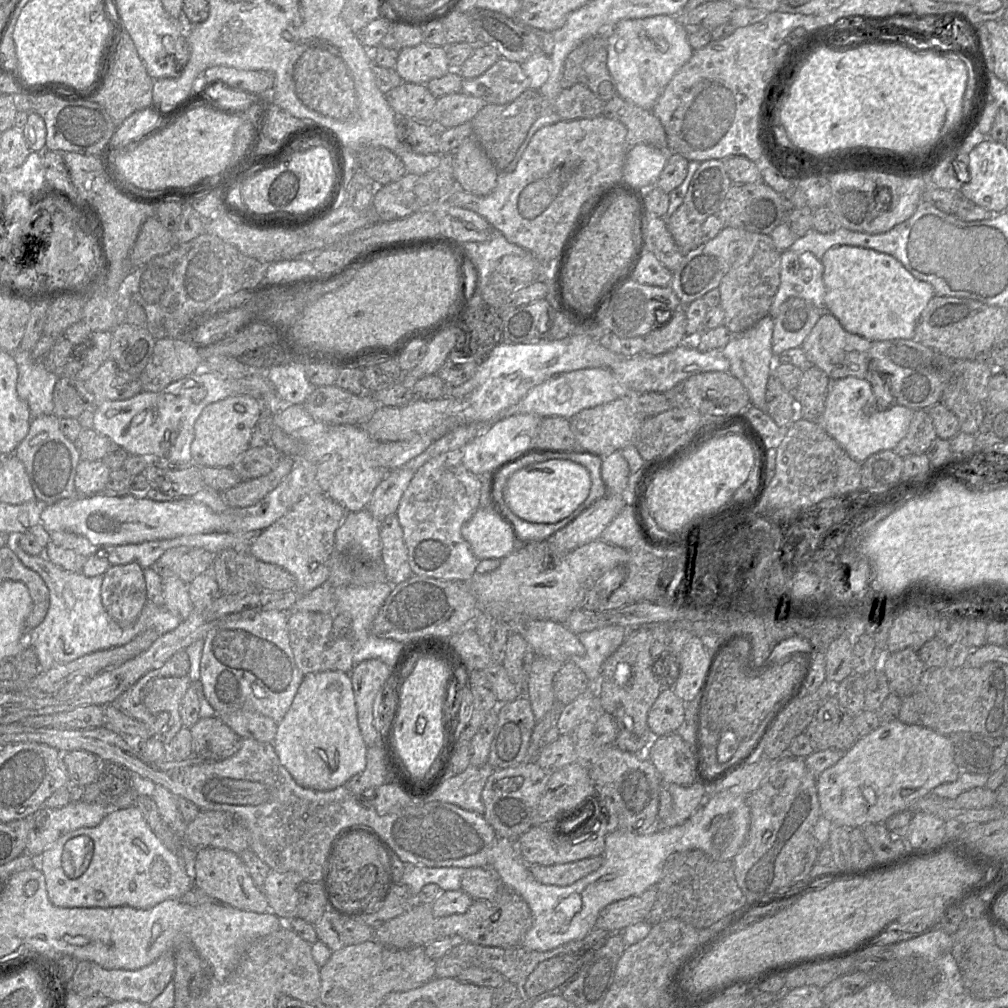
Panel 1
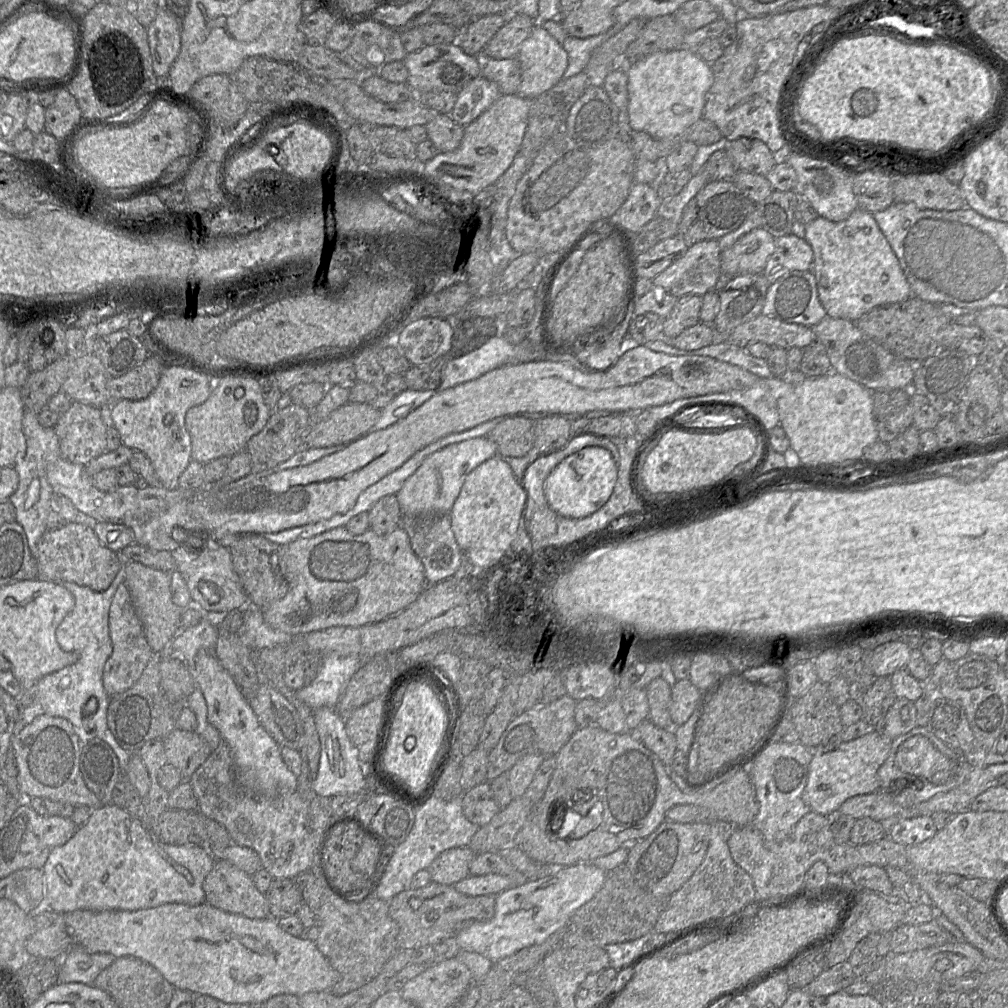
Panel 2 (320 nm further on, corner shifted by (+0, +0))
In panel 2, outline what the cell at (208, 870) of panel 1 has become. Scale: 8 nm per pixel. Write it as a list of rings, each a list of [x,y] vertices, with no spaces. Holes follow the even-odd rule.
[[[226,860],[215,861],[203,890],[205,902],[216,908],[250,919],[270,917],[266,895],[257,889],[250,875]]]

